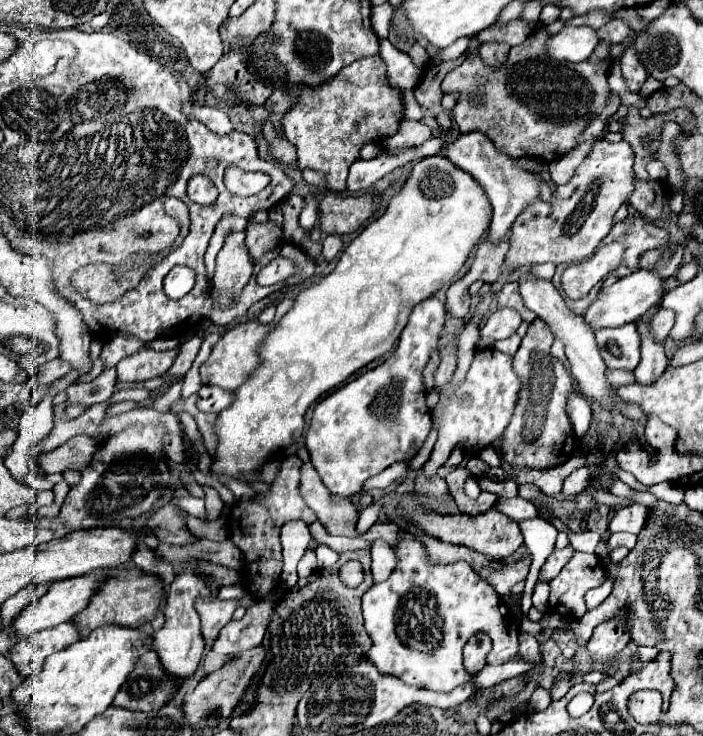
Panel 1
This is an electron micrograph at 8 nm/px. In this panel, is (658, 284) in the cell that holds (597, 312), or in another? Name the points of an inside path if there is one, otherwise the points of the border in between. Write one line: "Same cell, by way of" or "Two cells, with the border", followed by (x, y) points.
Same cell, by way of (625, 301)

